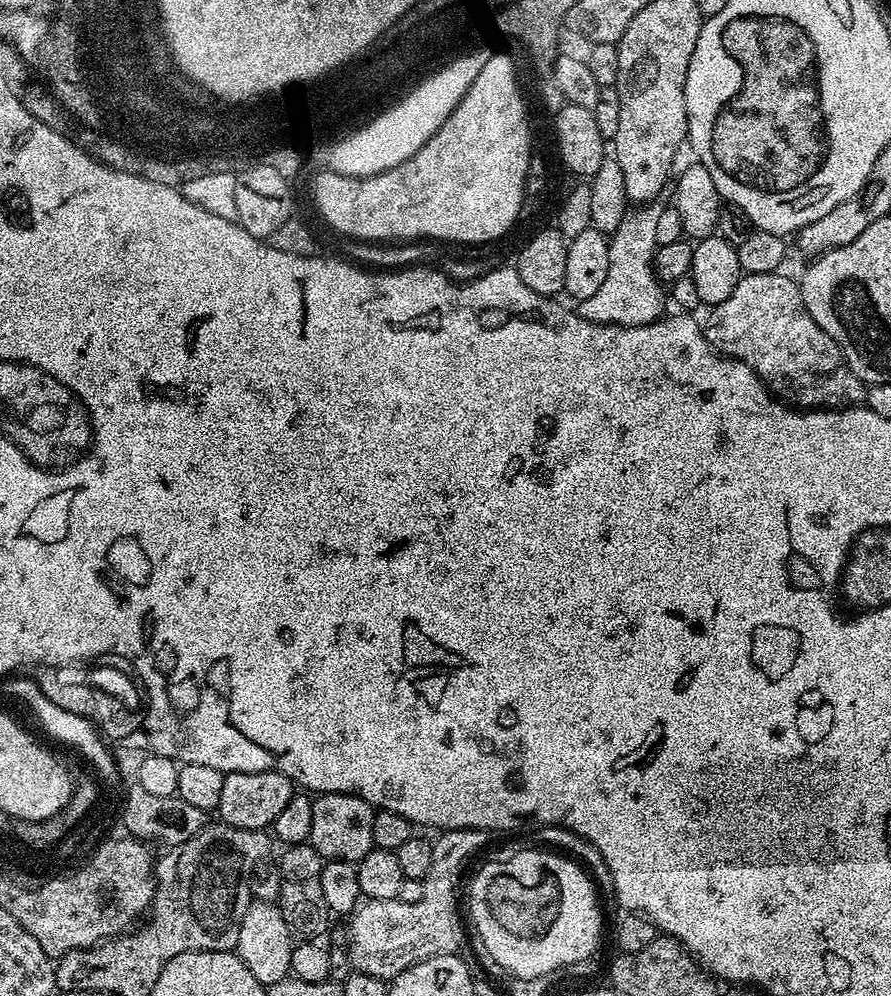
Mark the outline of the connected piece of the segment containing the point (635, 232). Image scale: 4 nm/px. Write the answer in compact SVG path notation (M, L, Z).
M648 202L641 212L633 211L624 217L618 230L611 233L608 249L610 250L610 270L606 270L606 278L598 291L585 300L579 301L578 312L585 320L596 324L651 324L665 315L665 289L656 279L654 257L657 250L658 214L661 205Z

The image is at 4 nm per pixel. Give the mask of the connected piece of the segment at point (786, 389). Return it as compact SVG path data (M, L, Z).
M776 272L741 275L738 286L734 286L734 294L730 294L726 302L713 307L711 339L717 345L724 344L725 353L731 354L735 359L744 360L769 389L777 393L784 392L783 399L801 409L835 410L841 406L859 405L866 391L864 381L856 377L849 364L844 363L844 351L838 346L838 342L834 342L834 338L830 338L830 334L826 334L826 330L822 330L822 326L818 326L814 318L810 318L799 283L788 276L780 275Z

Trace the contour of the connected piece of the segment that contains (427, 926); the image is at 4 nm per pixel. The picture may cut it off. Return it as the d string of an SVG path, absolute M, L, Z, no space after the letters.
M449 828L433 843L430 874L426 874L424 897L418 902L365 899L347 921L346 949L349 965L357 973L394 978L417 960L457 951L464 932L456 913L456 883L464 863L490 840L479 828Z

